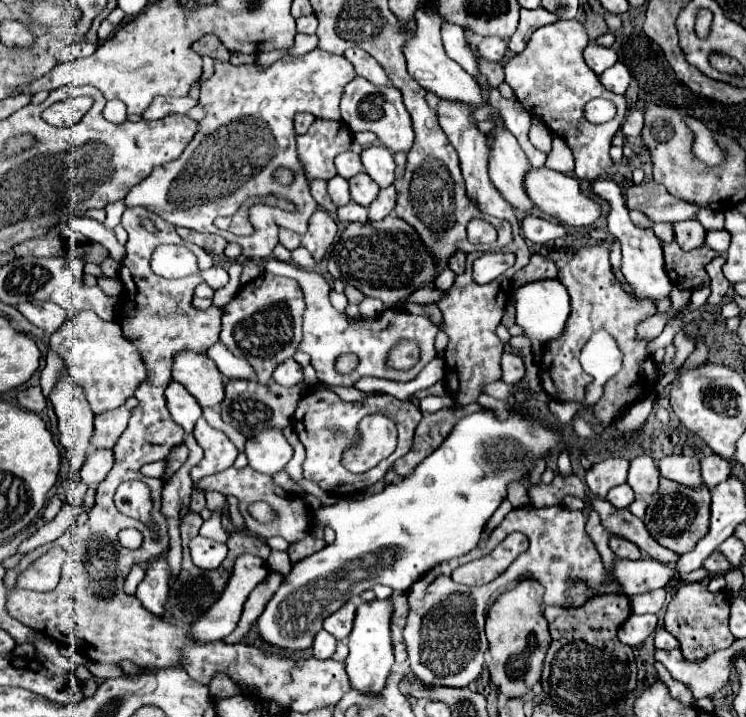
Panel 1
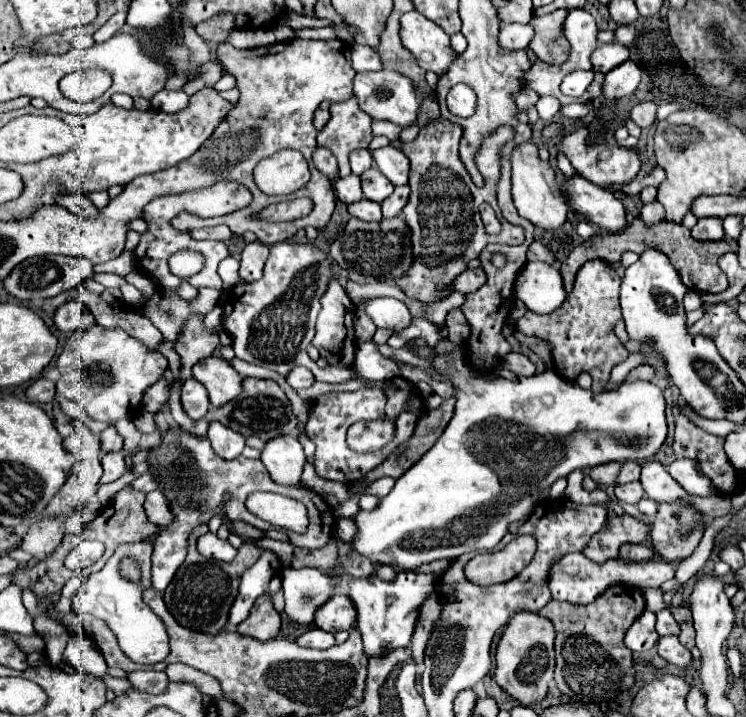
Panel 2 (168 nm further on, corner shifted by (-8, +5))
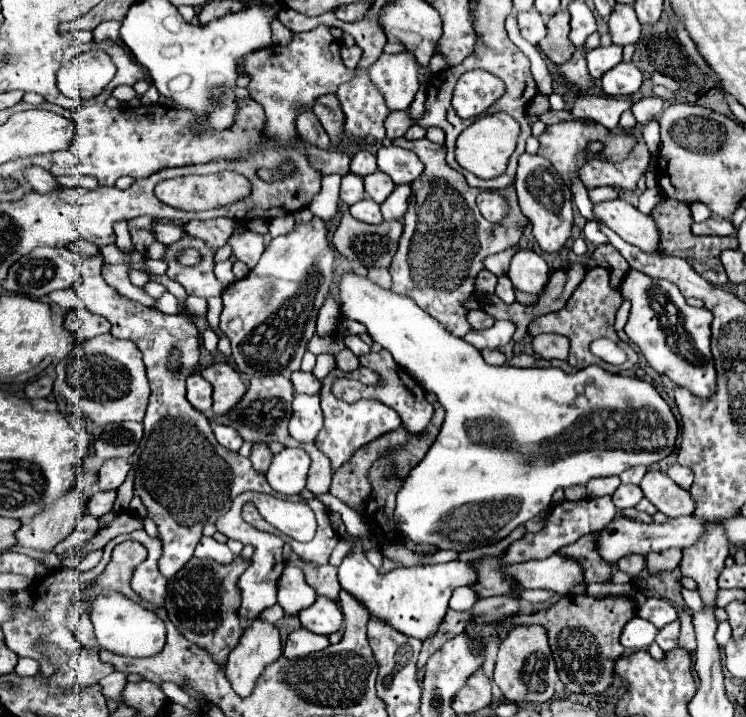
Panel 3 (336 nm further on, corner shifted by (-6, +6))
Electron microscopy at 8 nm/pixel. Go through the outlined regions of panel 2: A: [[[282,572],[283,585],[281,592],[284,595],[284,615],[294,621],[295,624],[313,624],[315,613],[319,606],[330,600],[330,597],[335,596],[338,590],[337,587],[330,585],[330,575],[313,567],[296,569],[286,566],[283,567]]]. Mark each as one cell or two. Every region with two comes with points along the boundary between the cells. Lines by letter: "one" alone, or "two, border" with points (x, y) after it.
A: one

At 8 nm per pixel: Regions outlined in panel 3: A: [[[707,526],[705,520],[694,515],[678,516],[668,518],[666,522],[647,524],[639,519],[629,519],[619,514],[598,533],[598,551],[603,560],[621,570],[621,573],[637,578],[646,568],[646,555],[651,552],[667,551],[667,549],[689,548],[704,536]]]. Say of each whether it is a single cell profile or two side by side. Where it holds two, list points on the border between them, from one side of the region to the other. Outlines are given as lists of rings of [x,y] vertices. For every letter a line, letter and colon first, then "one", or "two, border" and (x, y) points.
A: two, border (645, 557), (640, 553), (628, 553), (615, 565)

